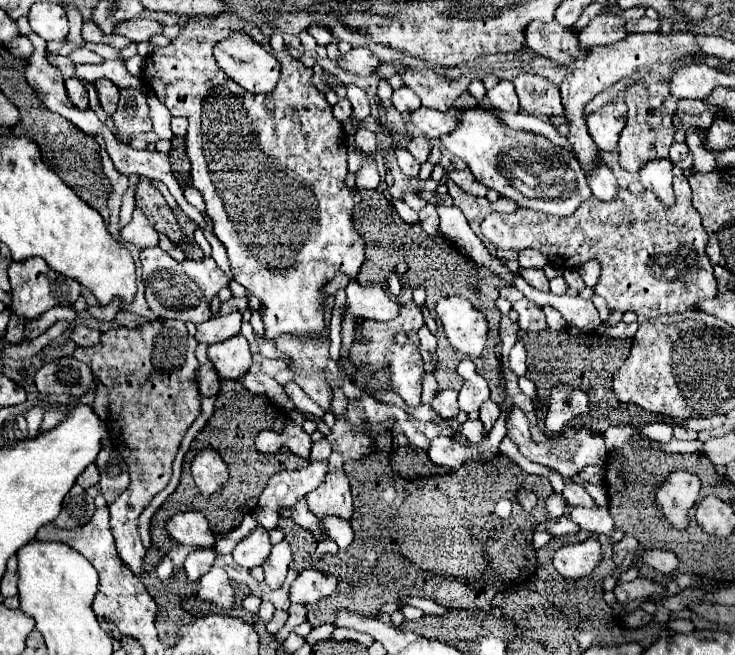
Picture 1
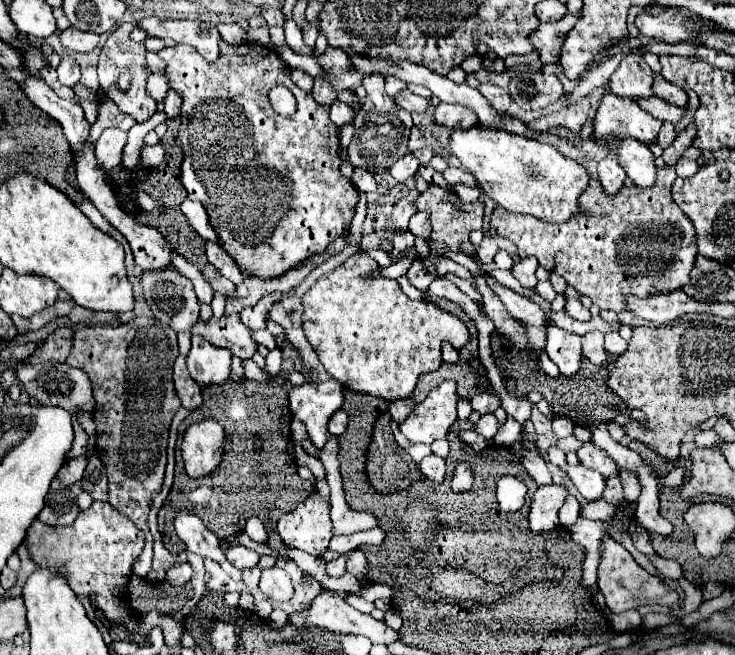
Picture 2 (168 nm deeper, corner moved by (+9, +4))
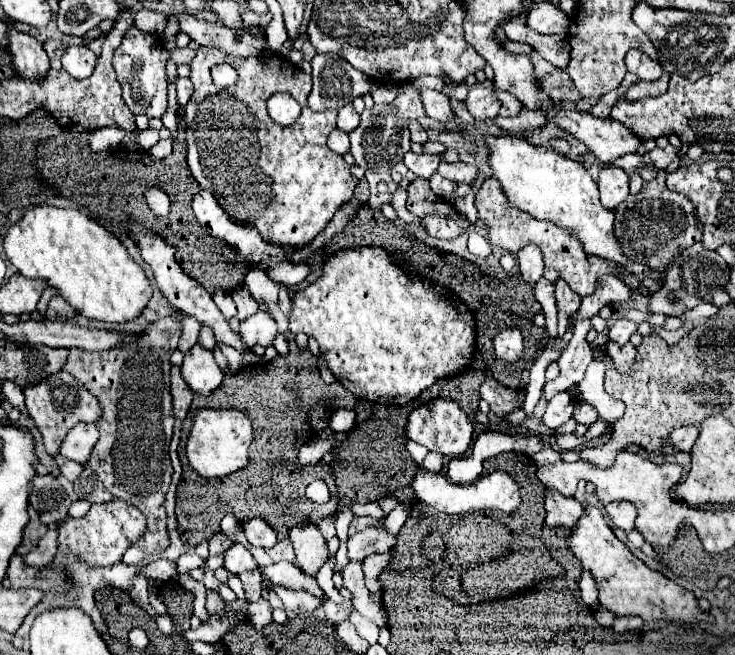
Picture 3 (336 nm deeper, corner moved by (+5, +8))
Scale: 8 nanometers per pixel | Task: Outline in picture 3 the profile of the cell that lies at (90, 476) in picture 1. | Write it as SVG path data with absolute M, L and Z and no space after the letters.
M57 456L55 460L57 460L57 464L59 464L61 476L65 476L65 478L71 480L71 482L73 482L81 472L83 472L83 464L77 464L77 462L67 460L67 458L63 458L63 456Z

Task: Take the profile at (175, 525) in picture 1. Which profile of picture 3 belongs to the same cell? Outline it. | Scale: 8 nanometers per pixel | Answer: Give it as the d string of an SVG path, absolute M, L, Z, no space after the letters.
M217 534L217 536L211 538L211 542L209 542L209 552L211 552L211 554L223 554L231 544L233 544L233 542L231 542L227 536Z

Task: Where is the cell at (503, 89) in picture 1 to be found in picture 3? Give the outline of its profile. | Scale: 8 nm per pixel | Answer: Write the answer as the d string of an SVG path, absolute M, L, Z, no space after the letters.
M495 90L497 92L497 98L501 100L501 112L499 116L517 116L523 108L523 104L519 104L519 100L509 94L509 92L503 92L503 90Z

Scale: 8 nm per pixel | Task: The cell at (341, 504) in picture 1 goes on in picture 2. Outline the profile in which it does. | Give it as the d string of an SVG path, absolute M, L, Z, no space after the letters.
M313 492L303 504L281 516L277 522L277 532L287 546L299 548L319 558L327 550L333 536L329 510L331 502L319 492Z

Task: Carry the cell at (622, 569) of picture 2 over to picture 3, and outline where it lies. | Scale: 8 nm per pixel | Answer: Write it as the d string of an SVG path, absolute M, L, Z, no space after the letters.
M585 506L583 516L577 520L575 528L567 536L567 548L581 562L581 566L589 570L591 576L595 578L599 590L599 604L609 612L613 612L615 616L639 616L645 622L655 620L671 620L683 624L715 622L715 618L709 612L703 612L699 608L693 592L681 588L673 580L651 570L639 558L635 558L629 552L629 548L621 540L617 540L617 536L611 532L599 508Z

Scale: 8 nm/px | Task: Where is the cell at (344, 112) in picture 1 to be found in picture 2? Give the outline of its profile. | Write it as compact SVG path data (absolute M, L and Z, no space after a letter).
M335 100L333 104L331 104L331 120L337 124L337 126L343 126L343 124L347 124L347 122L351 122L353 120L353 110L345 104L345 102L341 102L341 100Z

